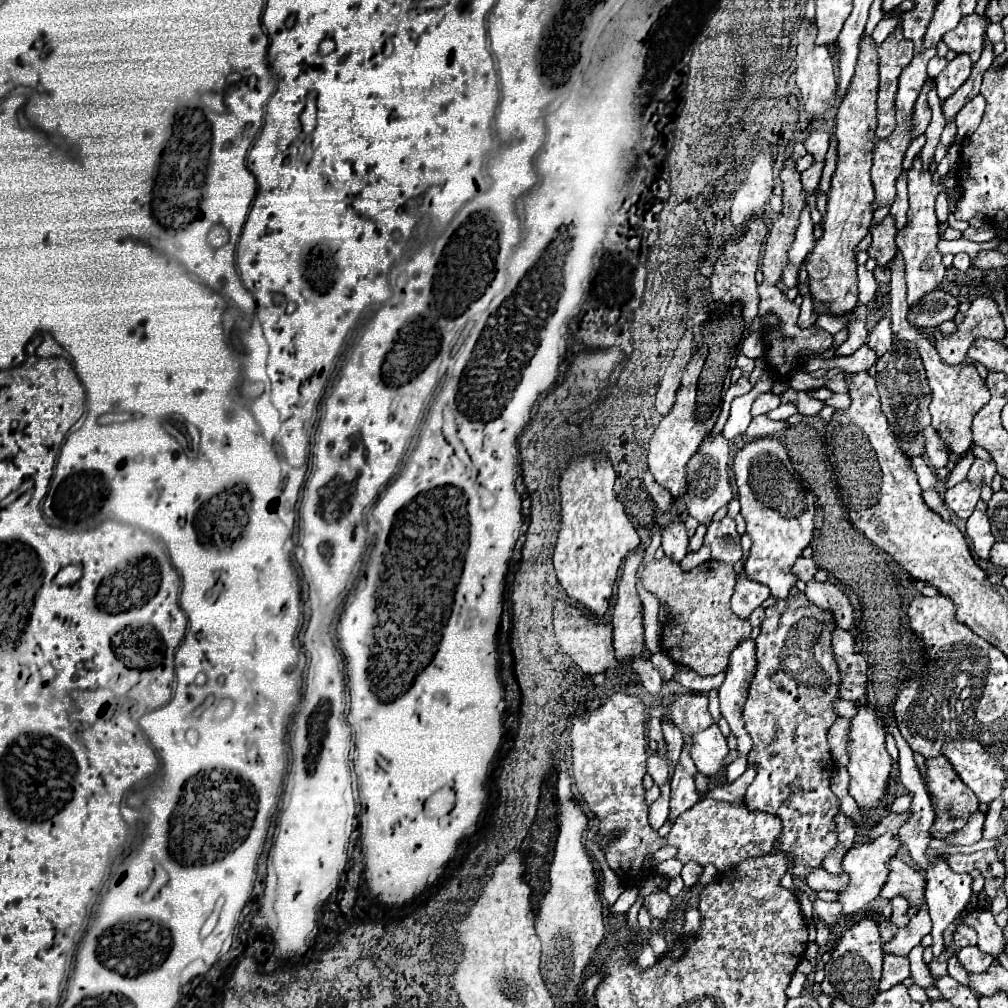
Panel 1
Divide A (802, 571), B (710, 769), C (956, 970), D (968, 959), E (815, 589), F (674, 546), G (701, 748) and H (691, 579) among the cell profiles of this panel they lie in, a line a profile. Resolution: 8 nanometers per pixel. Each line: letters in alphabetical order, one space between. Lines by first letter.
A
B G
C
D
E
F
H

